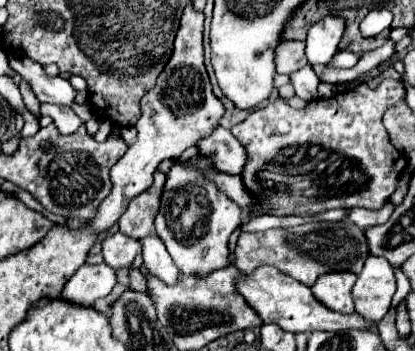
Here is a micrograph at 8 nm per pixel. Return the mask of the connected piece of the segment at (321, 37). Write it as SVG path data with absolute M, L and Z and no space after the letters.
M328 16L326 20L316 22L308 30L306 38L306 58L310 64L328 64L334 54L338 54L338 42L342 38L344 24L342 18Z

